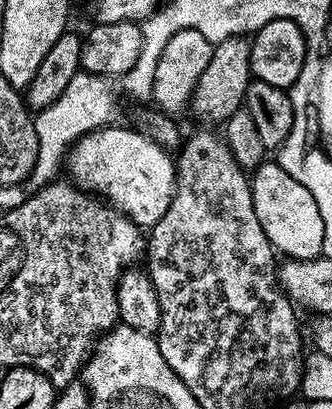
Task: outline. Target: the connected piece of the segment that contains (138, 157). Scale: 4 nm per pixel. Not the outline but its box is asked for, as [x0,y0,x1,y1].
[64,126,178,229]

